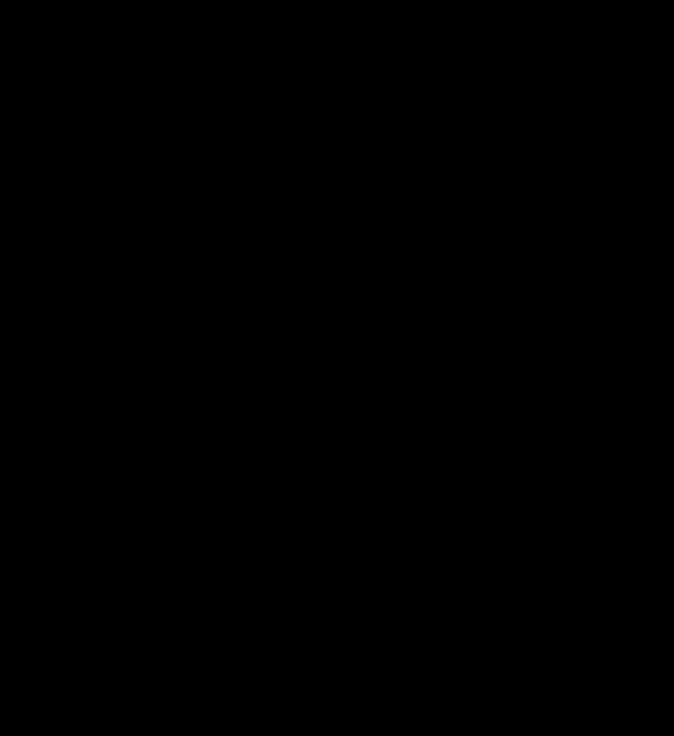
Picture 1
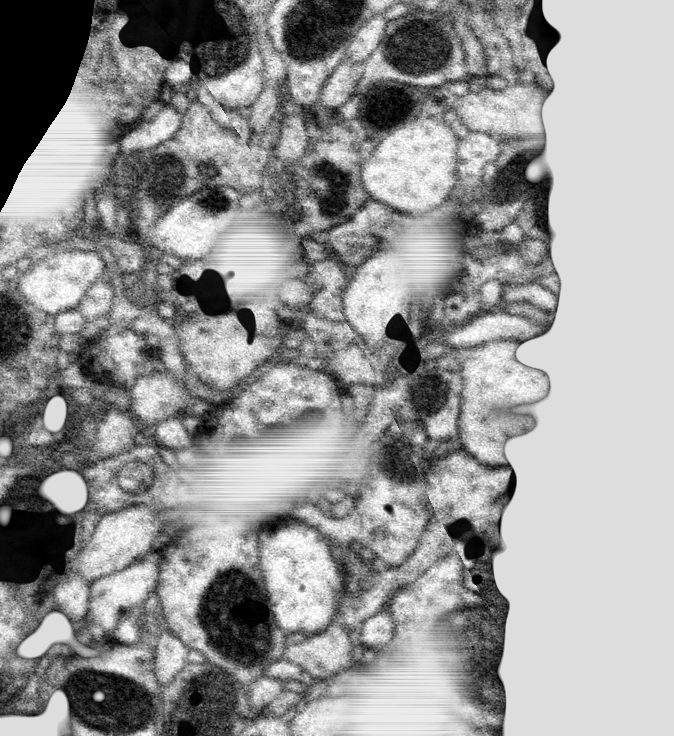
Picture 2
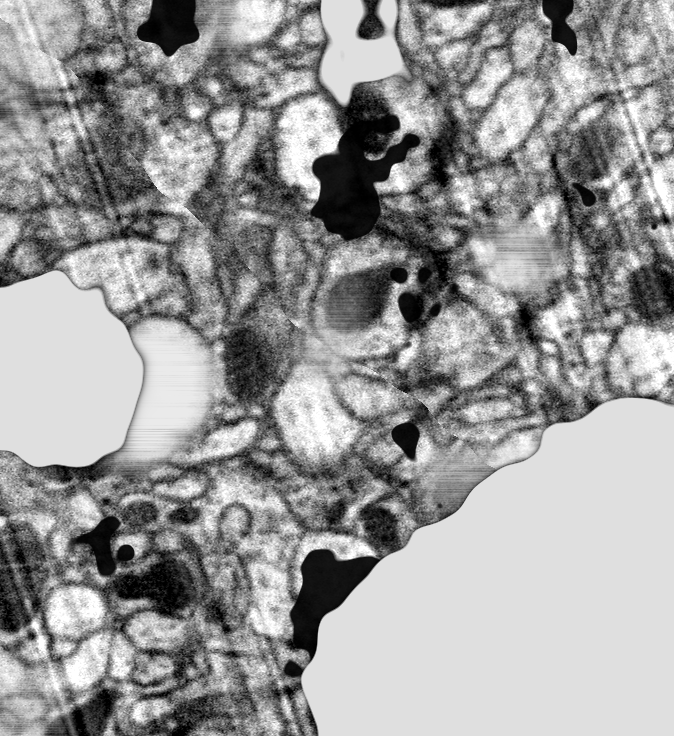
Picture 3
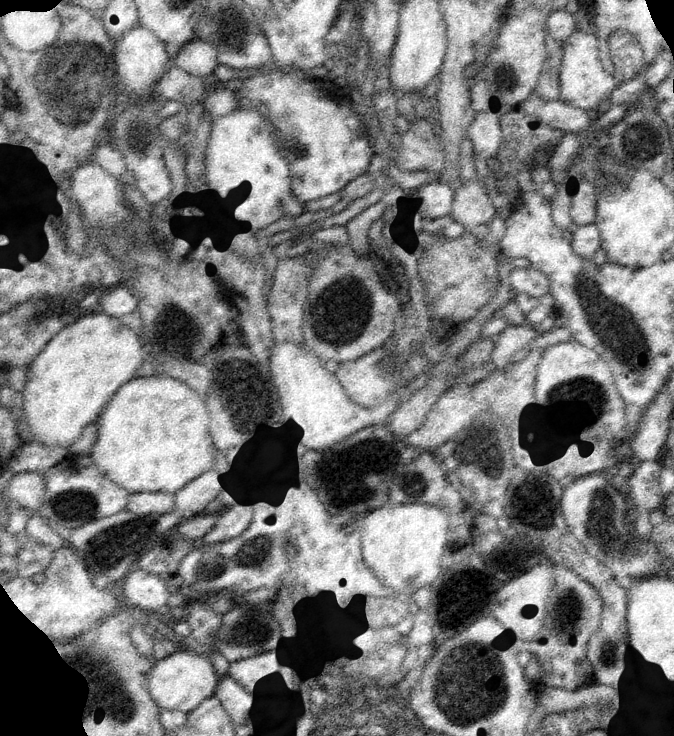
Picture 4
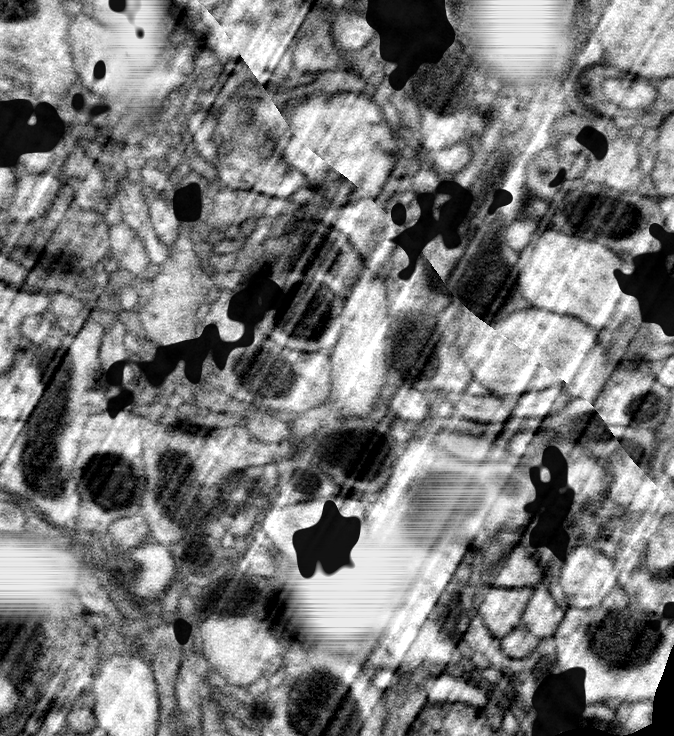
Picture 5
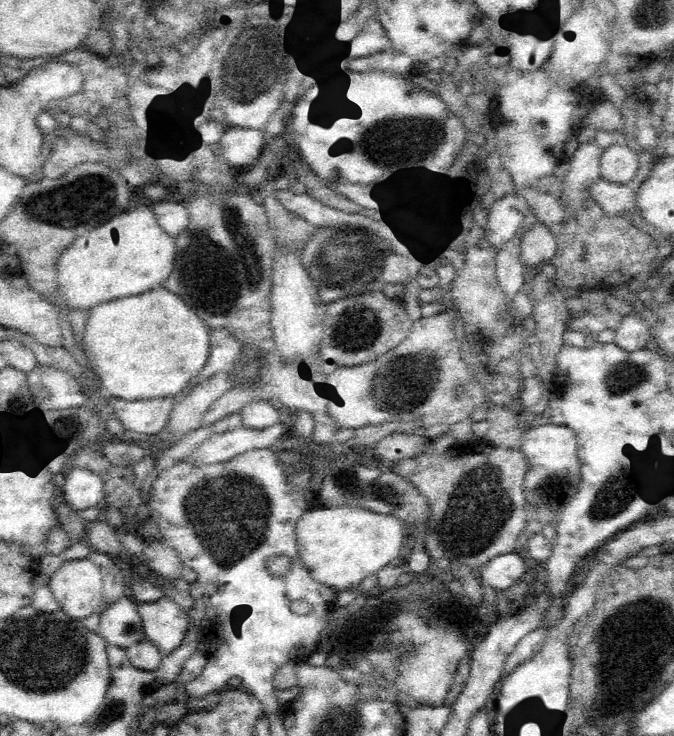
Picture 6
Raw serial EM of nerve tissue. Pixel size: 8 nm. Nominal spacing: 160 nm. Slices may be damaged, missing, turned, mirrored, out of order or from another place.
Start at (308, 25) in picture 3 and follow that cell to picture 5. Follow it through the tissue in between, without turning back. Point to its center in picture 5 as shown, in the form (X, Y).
(350, 32)

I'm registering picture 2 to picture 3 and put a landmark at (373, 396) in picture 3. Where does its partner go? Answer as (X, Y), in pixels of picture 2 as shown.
(327, 355)

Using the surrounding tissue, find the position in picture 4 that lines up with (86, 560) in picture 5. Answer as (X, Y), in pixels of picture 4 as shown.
(636, 465)

